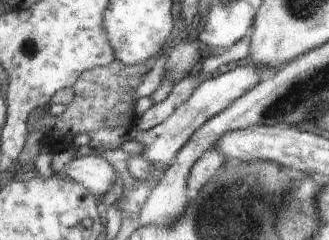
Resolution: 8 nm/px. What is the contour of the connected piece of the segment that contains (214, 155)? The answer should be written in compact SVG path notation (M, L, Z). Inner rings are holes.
M214 148L204 152L192 165L187 178L187 193L190 199L200 192L201 188L224 166L225 162L225 156Z

